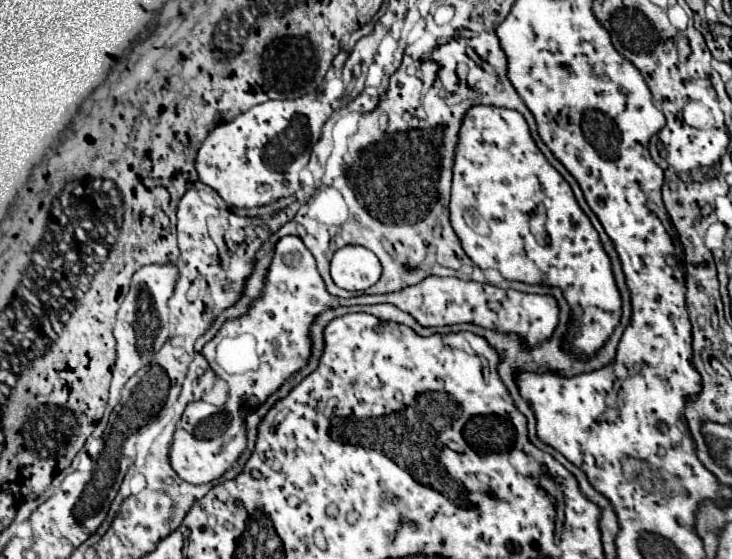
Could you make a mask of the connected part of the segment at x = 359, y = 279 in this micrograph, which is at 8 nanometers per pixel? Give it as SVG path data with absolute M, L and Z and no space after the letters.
M346 245L334 253L330 275L332 281L346 291L364 291L380 281L382 265L370 249Z

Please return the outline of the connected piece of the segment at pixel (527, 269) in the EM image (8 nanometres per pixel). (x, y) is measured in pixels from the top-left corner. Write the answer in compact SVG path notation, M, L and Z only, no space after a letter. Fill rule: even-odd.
M472 105L472 109L468 109L468 113L464 113L464 121L460 125L460 133L458 133L458 145L456 145L456 153L454 153L454 179L452 179L452 199L450 199L450 223L452 223L452 229L454 233L458 235L460 243L462 243L462 249L466 251L466 255L472 259L474 265L478 265L480 269L498 269L502 273L502 277L506 279L512 279L512 281L522 281L522 283L546 283L546 285L554 285L554 287L560 287L564 291L564 297L568 299L570 303L570 309L572 309L572 315L582 315L582 333L580 333L580 351L584 355L592 355L596 349L600 349L606 339L612 335L614 327L618 325L620 321L620 313L622 313L622 301L620 301L620 293L618 293L618 287L614 283L614 275L612 275L612 267L610 267L610 259L608 255L604 253L602 249L602 243L598 239L598 233L596 229L592 227L590 219L586 217L586 213L578 207L576 199L574 199L574 193L570 189L570 185L564 181L564 177L546 161L546 157L542 155L542 151L536 147L534 139L530 139L530 131L528 131L528 125L524 121L524 117L516 111L510 111L510 109L502 109L502 107L494 107L494 105ZM536 205L544 205L546 211L548 211L548 219L546 219L546 245L540 245L536 241L536 237L530 233L528 229L528 213L526 211L532 211L536 209ZM474 215L486 215L486 235L482 235L474 223L470 223L470 219L474 219Z

